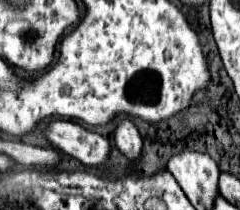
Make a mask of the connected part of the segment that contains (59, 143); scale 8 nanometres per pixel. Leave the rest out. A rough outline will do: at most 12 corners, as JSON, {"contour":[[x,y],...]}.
{"contour":[[69,119],[49,121],[45,139],[87,167],[109,157],[105,137]]}

